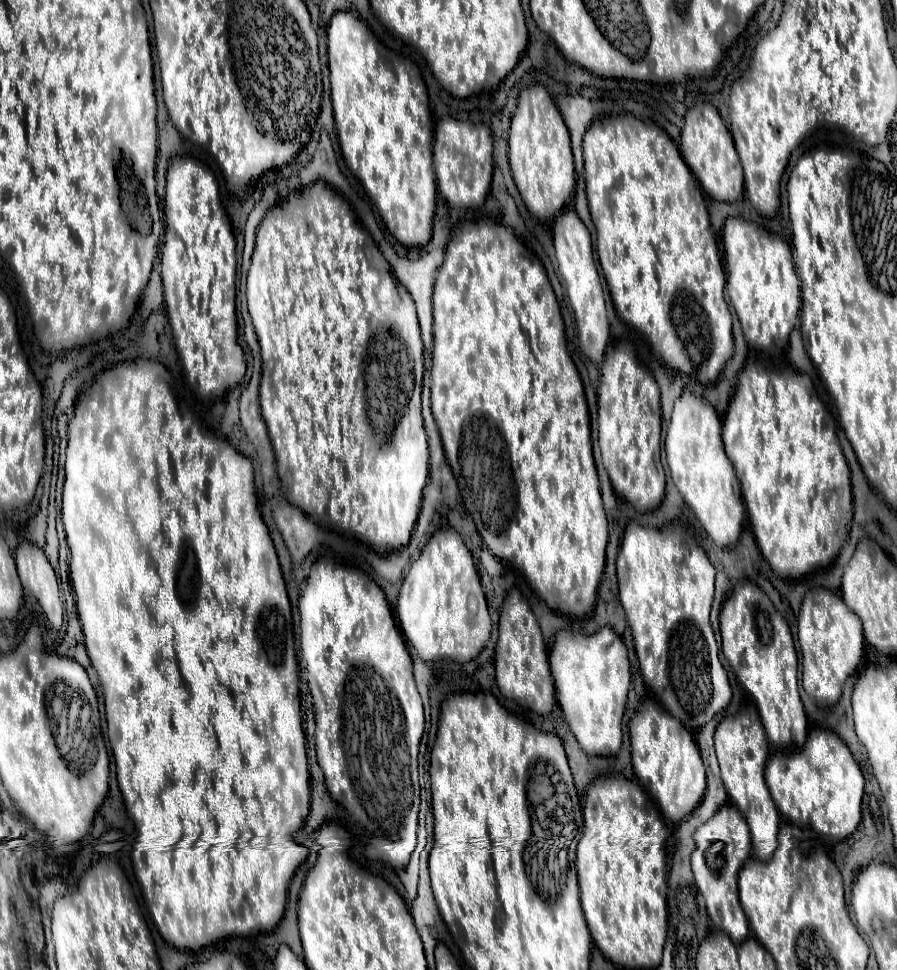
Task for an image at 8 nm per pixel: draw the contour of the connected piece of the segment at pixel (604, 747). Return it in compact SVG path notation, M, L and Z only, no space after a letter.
M599 628L589 636L561 630L549 650L549 666L557 704L581 748L587 754L617 754L623 740L621 720L631 686L631 666L621 636L609 632L609 628Z

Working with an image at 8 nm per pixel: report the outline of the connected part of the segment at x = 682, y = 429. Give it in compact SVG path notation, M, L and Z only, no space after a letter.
M689 388L675 402L665 438L665 450L673 482L681 492L685 504L695 512L695 516L707 530L707 534L715 540L717 546L735 544L741 534L745 516L739 480L733 472L731 460L723 450L721 420L717 410L705 398L695 396Z

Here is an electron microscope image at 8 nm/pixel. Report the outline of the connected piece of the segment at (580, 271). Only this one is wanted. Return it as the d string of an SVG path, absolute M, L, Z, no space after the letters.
M563 210L555 218L553 244L555 244L559 272L565 280L565 290L567 290L571 308L575 312L579 346L595 364L599 364L603 360L603 354L605 354L605 348L607 348L607 342L609 342L609 320L607 320L607 310L605 310L603 286L601 286L599 272L597 272L597 266L595 266L595 258L593 258L591 234L589 234L589 230L585 228L585 224L581 222L581 218L577 216L575 210Z

